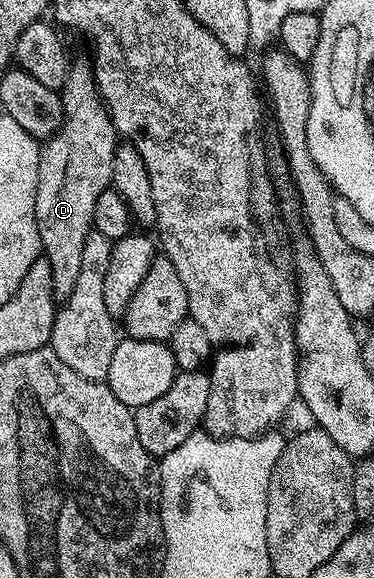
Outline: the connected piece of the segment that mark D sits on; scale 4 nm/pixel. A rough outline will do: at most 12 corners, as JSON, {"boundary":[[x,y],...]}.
{"boundary":[[75,62],[40,147],[36,225],[54,298],[76,289],[120,136]]}

